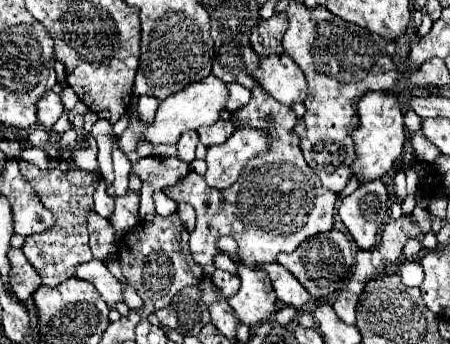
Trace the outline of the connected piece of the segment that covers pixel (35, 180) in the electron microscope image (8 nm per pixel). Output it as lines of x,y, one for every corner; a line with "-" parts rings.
19,161
19,169
21,169
21,175
31,183
31,187
35,189
35,193
39,195
39,199
41,199
41,203
53,213
53,217
55,217
55,221
53,221
53,227
51,229
47,229
47,231
43,231
43,233
37,233
37,235
29,235
27,239
25,239
25,243
23,243
23,253
25,253
25,257
29,259
29,263
35,267
35,271
41,275
41,279
43,279
43,285
47,285
47,287
55,287
55,285
59,285
61,281
65,281
65,279
69,279
69,277
73,277
73,267
77,267
77,265
81,265
81,263
85,263
85,261
89,261
89,259
93,259
91,257
91,249
89,249
89,235
87,235
87,217
89,217
89,213
93,211
93,193
97,191
97,185
99,185
99,181
95,183
95,185
87,185
87,187
77,187
77,185
73,185
73,183
69,183
67,181
67,173
65,171
61,171
61,169
53,169
53,171
39,171
35,165
31,165
31,163
27,163
27,161

